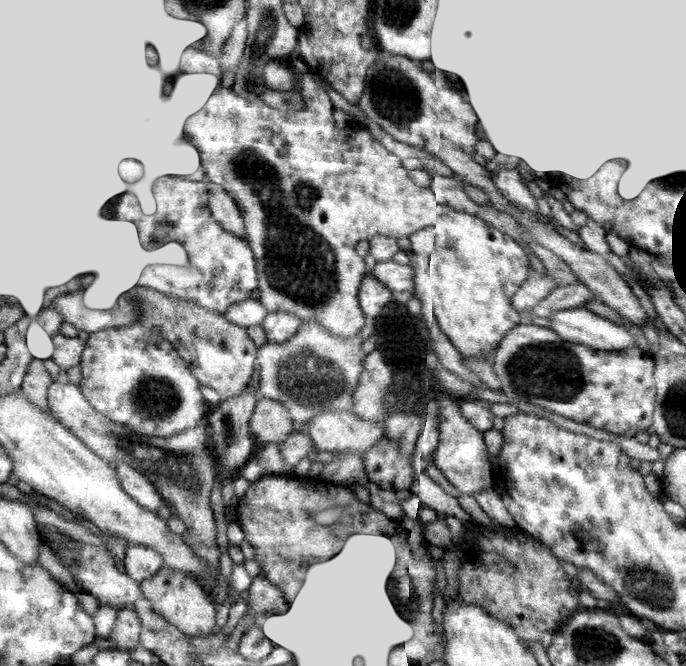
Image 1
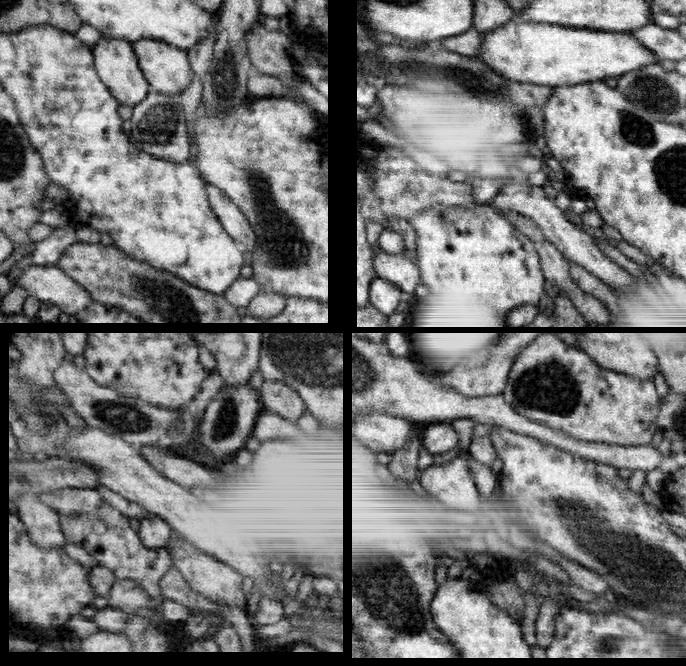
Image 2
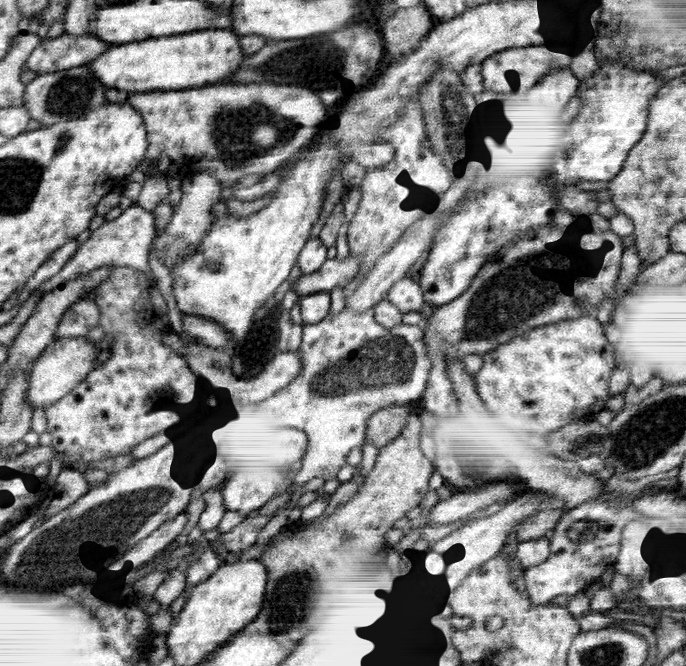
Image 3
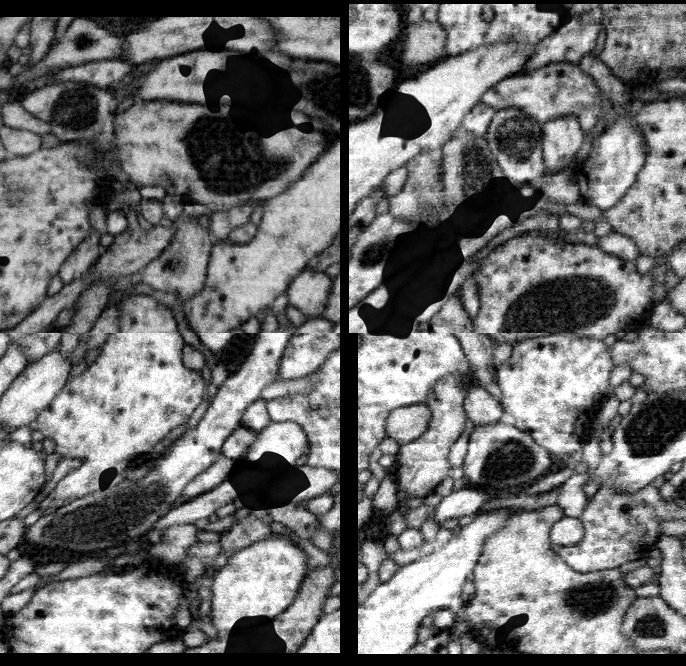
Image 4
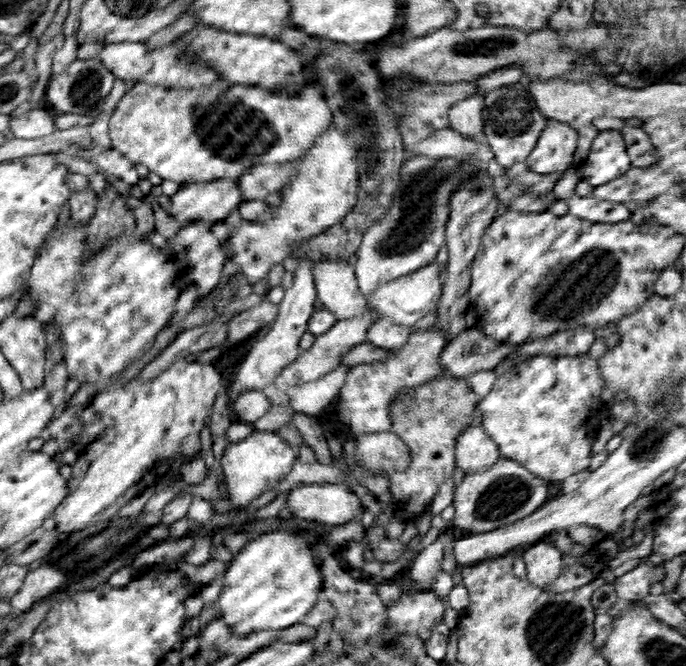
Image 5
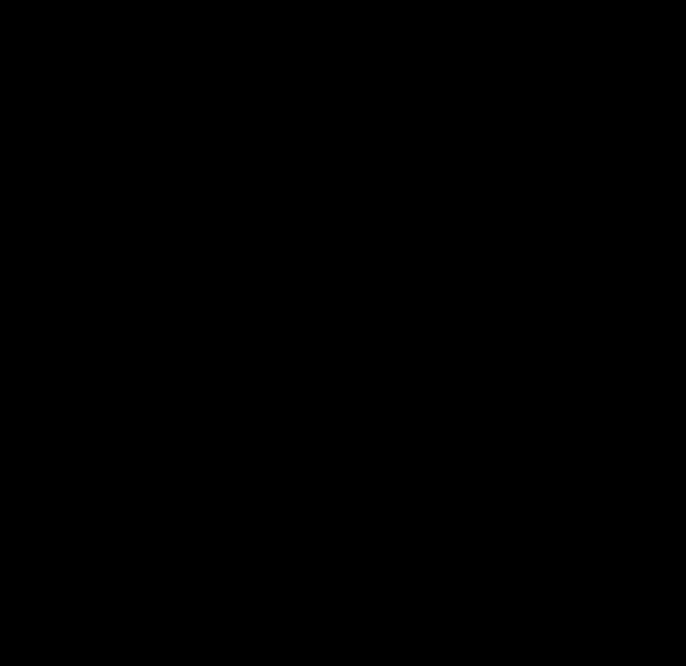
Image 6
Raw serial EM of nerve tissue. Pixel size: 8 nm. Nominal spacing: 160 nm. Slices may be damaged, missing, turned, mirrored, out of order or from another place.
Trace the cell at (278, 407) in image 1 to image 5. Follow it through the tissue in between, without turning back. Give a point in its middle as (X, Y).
(377, 455)

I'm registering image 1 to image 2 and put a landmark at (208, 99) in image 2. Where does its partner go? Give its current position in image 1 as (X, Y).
(229, 116)

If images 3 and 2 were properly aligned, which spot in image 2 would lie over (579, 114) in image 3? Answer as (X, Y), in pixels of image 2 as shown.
(91, 108)

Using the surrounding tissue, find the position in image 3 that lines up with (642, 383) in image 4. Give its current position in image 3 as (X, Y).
(635, 389)

